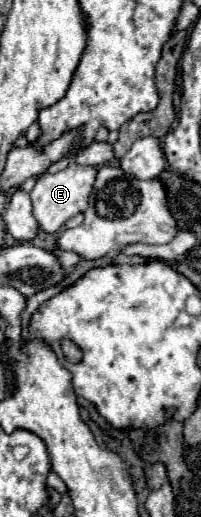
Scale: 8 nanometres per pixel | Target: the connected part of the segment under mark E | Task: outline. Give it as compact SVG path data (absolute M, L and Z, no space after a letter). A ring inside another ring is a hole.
M69 164L65 170L57 174L41 174L37 184L31 190L31 202L33 202L33 216L39 224L39 230L47 234L55 234L65 226L69 218L75 214L83 212L87 208L87 196L91 194L93 182L95 182L95 172L97 168L93 166L79 166L79 164Z

